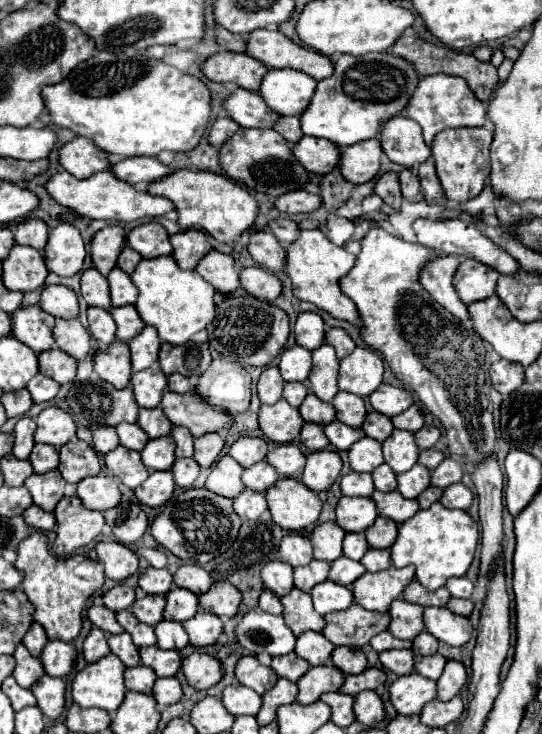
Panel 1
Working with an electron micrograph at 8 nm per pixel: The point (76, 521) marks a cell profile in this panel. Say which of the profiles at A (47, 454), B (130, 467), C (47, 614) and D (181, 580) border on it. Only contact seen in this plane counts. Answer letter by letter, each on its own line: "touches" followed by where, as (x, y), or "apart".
A: apart
B: apart
C: touches (60, 556)
D: apart

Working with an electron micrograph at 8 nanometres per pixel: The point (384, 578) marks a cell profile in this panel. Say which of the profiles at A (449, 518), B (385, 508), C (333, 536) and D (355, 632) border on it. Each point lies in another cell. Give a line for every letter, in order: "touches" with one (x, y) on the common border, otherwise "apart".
A: touches (405, 566)
B: apart
C: apart
D: touches (369, 609)

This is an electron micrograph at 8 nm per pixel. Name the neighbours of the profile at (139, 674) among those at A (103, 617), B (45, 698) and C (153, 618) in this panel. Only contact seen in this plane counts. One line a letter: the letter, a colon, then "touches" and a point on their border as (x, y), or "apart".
A: apart
B: apart
C: apart

